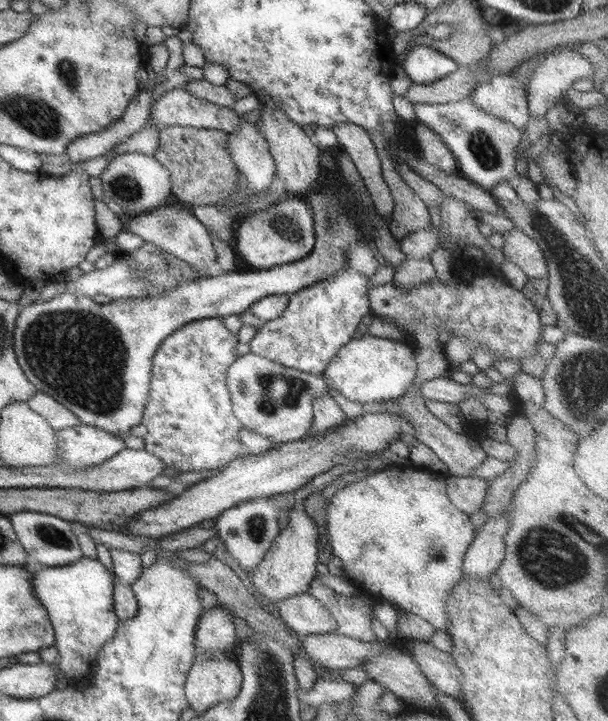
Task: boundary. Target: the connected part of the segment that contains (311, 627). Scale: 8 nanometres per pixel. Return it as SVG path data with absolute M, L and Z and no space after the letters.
M309 592L281 600L278 608L281 619L300 636L338 630L336 619L330 611Z

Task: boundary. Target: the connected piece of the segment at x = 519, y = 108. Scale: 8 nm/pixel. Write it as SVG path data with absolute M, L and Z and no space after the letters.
M498 74L489 76L483 80L471 94L474 104L490 116L495 116L504 122L509 122L512 126L520 129L523 133L526 130L531 114L527 103L526 84L521 84L515 76L510 74Z

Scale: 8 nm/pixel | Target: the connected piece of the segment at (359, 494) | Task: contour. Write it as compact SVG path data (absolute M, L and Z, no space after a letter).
M410 466L409 468L390 468L388 472L383 473L364 473L360 479L347 484L344 489L337 492L330 503L327 504L327 535L330 546L333 550L333 556L338 556L343 564L346 576L352 583L359 588L369 592L373 598L379 601L384 600L387 603L398 606L401 610L408 613L421 616L426 622L429 622L437 631L447 632L449 630L449 614L447 611L447 600L449 592L463 580L463 558L474 540L476 528L469 515L458 510L450 500L448 500L448 477L440 478L436 472L428 469Z

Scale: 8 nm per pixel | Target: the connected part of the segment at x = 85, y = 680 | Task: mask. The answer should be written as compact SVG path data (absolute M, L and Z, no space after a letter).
M84 556L71 565L61 567L34 565L31 567L31 573L33 574L33 590L46 607L55 630L55 646L59 652L57 666L64 672L66 678L73 678L70 682L74 684L74 691L84 689L89 684L100 649L113 638L119 627L120 619L114 610L114 591L118 580L97 558Z

